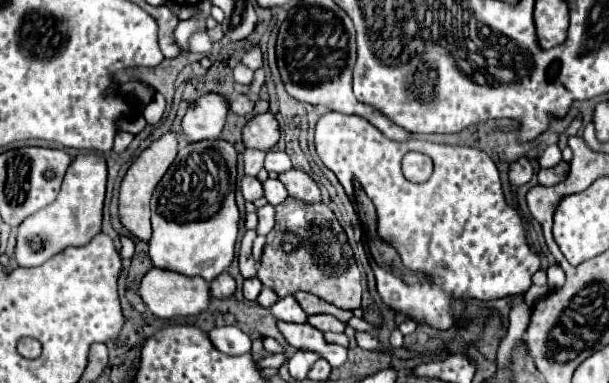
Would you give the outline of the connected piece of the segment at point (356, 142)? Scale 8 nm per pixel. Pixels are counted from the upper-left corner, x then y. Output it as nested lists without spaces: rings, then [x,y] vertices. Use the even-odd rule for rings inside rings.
[[[333,111],[321,115],[317,121],[315,149],[325,167],[327,155],[335,155],[333,157],[335,163],[329,165],[347,167],[349,173],[359,179],[363,191],[377,209],[377,235],[397,249],[399,257],[403,259],[403,265],[407,265],[415,273],[423,273],[425,277],[429,277],[427,281],[417,285],[405,285],[403,281],[393,281],[393,285],[377,285],[381,301],[395,313],[403,313],[423,327],[449,329],[461,319],[463,299],[493,301],[507,295],[525,293],[531,287],[531,277],[541,267],[539,255],[531,253],[519,213],[505,203],[499,171],[491,157],[481,149],[433,145],[423,141],[397,143],[387,139],[365,117],[343,115]],[[407,151],[421,151],[433,157],[435,169],[429,181],[411,183],[405,179],[401,171],[401,159],[405,157]]]

